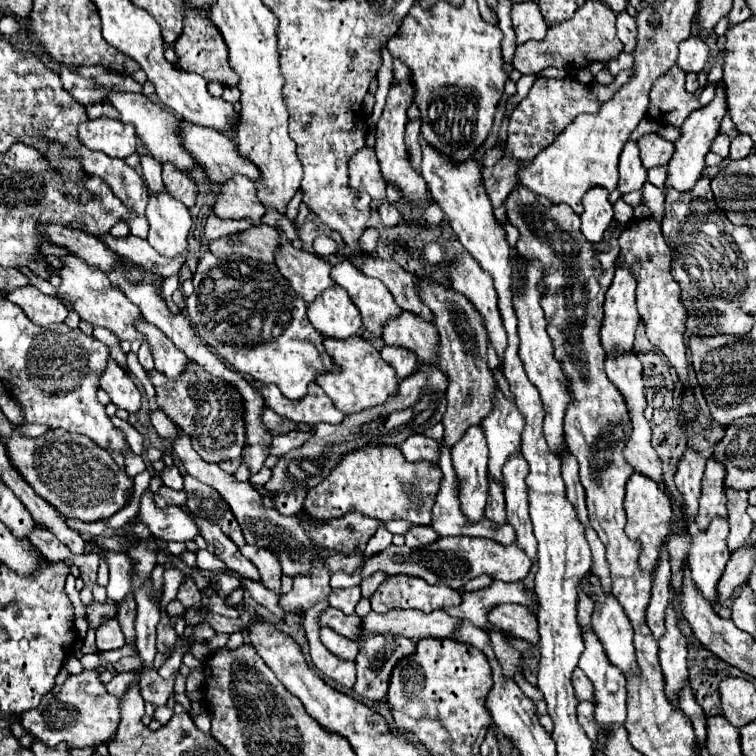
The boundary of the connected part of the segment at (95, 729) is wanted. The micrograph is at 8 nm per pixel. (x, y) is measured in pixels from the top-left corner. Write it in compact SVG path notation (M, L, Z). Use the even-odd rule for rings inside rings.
M103 668L85 670L79 676L69 676L61 686L55 686L49 696L41 698L39 708L21 714L21 726L31 736L47 742L49 746L65 742L69 748L87 748L105 742L117 730L121 710L119 698L111 696L99 682L101 670Z

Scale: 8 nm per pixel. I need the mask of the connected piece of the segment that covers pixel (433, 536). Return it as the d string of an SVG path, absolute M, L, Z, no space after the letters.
M413 526L407 534L405 534L405 544L413 550L423 548L427 544L433 544L435 540L439 540L439 534L433 528L421 528L421 526Z

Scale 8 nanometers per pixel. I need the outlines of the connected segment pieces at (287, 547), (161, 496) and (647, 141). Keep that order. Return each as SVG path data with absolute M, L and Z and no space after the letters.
M177 430L177 436L173 440L173 452L181 460L187 474L213 486L225 498L225 502L231 506L231 510L243 530L243 536L249 544L257 544L257 546L263 546L263 548L269 548L271 552L275 552L275 556L281 560L283 574L297 576L297 574L305 572L305 568L309 568L309 536L305 536L305 532L301 532L301 524L297 524L297 520L293 520L291 516L281 516L275 508L265 508L261 504L261 494L255 488L251 488L249 482L239 482L235 476L223 472L217 464L207 464L193 450L189 436L181 430Z
M165 485L155 493L154 501L157 507L183 506L186 504L187 496L183 491L173 490Z
M645 134L639 138L639 150L641 150L641 160L645 168L667 166L669 156L673 154L673 144L663 140L657 134Z

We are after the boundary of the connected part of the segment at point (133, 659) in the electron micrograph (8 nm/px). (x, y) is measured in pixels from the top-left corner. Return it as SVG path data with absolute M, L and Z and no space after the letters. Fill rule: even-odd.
M127 656L127 658L121 658L113 664L115 672L129 672L129 670L139 670L141 668L141 660L137 660L137 656Z

